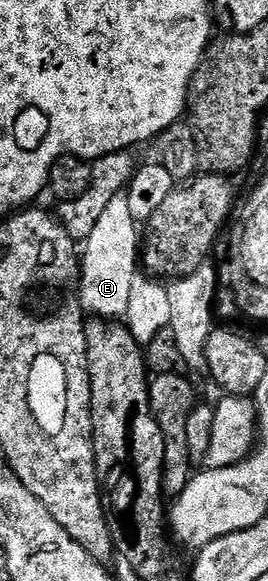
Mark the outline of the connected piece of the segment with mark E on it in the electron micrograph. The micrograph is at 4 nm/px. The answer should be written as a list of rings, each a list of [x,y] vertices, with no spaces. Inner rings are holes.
[[[127,193],[114,196],[110,205],[98,216],[94,232],[82,246],[82,261],[78,266],[80,302],[78,306],[85,315],[100,320],[120,320],[128,313],[130,283],[138,277],[138,224],[130,216]]]

